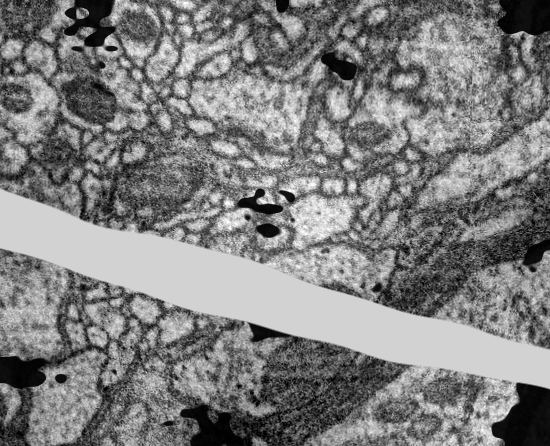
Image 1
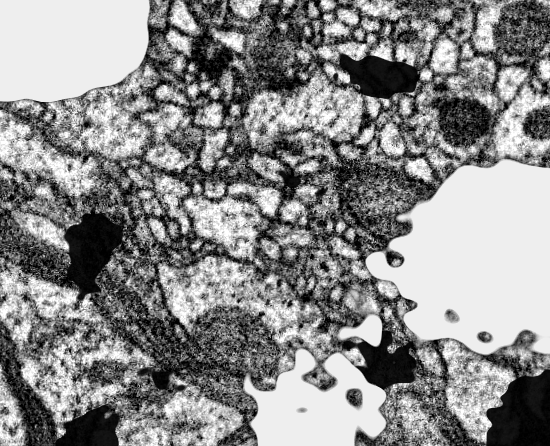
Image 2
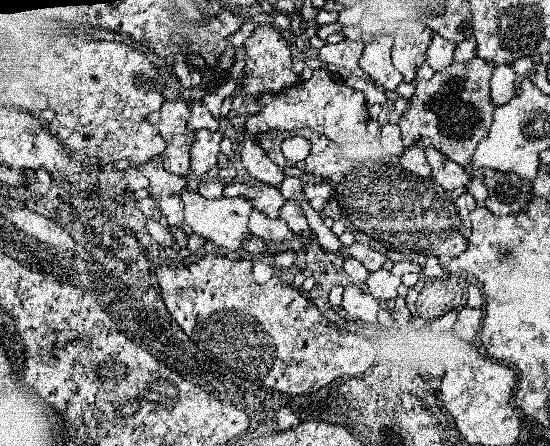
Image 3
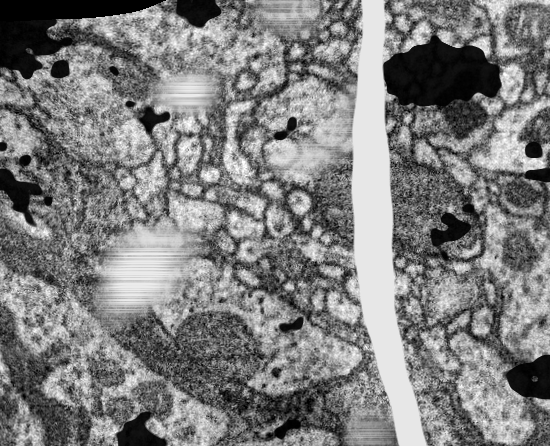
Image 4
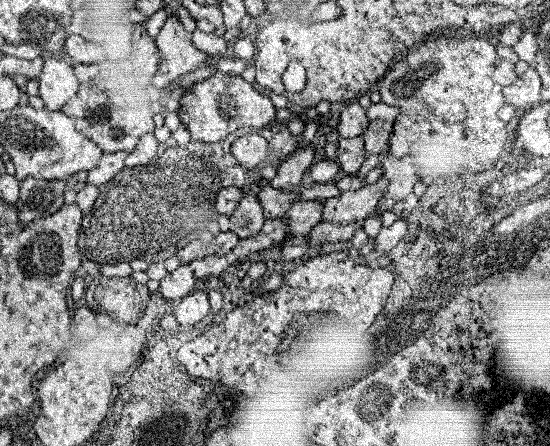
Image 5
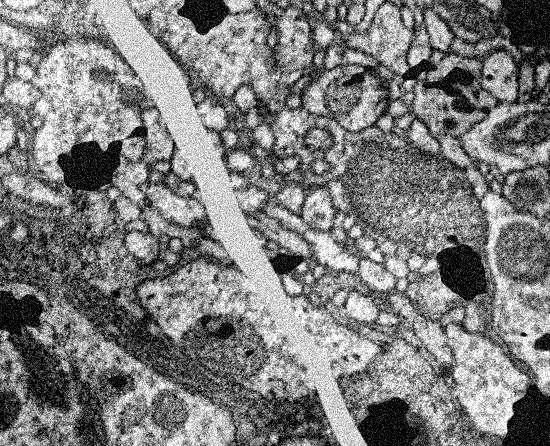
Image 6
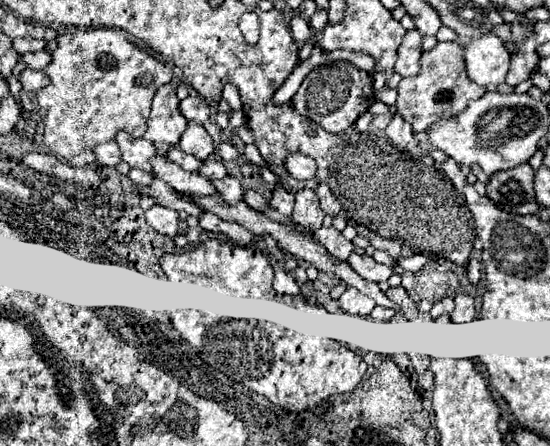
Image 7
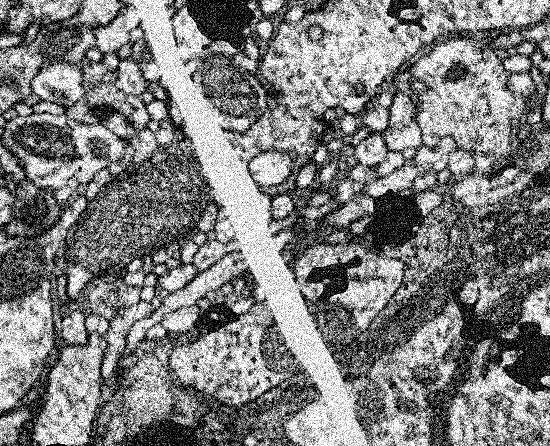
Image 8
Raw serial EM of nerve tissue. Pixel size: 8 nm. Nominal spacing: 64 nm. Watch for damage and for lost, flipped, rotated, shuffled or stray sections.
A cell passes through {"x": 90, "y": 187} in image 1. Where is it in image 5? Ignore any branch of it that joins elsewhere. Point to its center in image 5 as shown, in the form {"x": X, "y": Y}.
{"x": 85, "y": 197}

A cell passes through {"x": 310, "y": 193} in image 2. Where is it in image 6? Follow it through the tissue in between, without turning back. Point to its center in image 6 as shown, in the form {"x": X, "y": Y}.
{"x": 339, "y": 193}

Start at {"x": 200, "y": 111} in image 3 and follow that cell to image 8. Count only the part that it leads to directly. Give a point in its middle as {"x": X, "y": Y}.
{"x": 376, "y": 118}

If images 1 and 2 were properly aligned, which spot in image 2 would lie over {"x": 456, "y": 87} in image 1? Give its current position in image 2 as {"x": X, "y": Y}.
{"x": 96, "y": 96}

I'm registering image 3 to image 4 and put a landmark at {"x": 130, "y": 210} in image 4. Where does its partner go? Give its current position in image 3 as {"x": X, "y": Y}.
{"x": 139, "y": 209}

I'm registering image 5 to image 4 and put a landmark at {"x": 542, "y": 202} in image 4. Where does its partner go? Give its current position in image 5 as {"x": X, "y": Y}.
{"x": 20, "y": 204}

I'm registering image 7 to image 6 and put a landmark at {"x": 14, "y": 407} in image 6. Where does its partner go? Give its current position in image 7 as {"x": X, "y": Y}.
{"x": 19, "y": 424}

